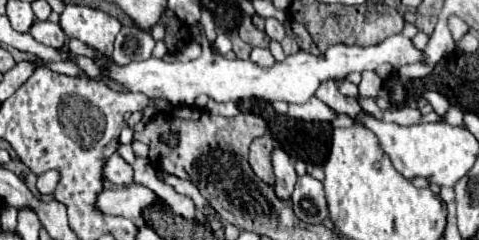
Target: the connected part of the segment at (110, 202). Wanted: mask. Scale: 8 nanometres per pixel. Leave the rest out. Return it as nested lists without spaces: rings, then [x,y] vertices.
[[[131,184],[127,188],[101,190],[95,200],[95,208],[109,216],[123,216],[133,222],[139,222],[141,212],[153,202],[157,202],[155,192],[141,184]]]

